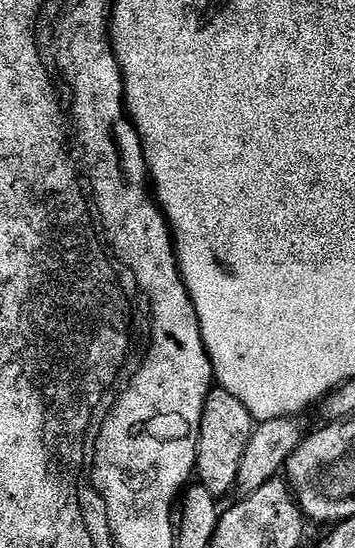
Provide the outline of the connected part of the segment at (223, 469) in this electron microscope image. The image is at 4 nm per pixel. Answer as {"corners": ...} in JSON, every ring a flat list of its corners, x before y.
{"corners":[[213,388,207,394,205,408,201,412,195,474,198,485,209,488,209,492,217,500,223,500,227,493,235,490,241,456,245,456,245,446,249,444,249,436,255,430,256,425,249,408,245,408,245,404,237,400,237,396,221,388]]}

